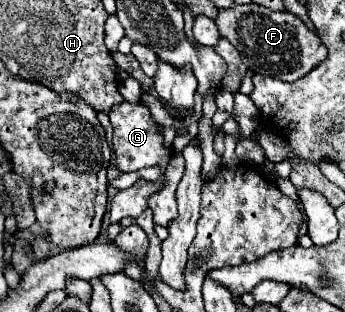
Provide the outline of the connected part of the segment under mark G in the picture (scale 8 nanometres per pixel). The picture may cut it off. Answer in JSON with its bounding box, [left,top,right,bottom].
[110,100,172,172]

